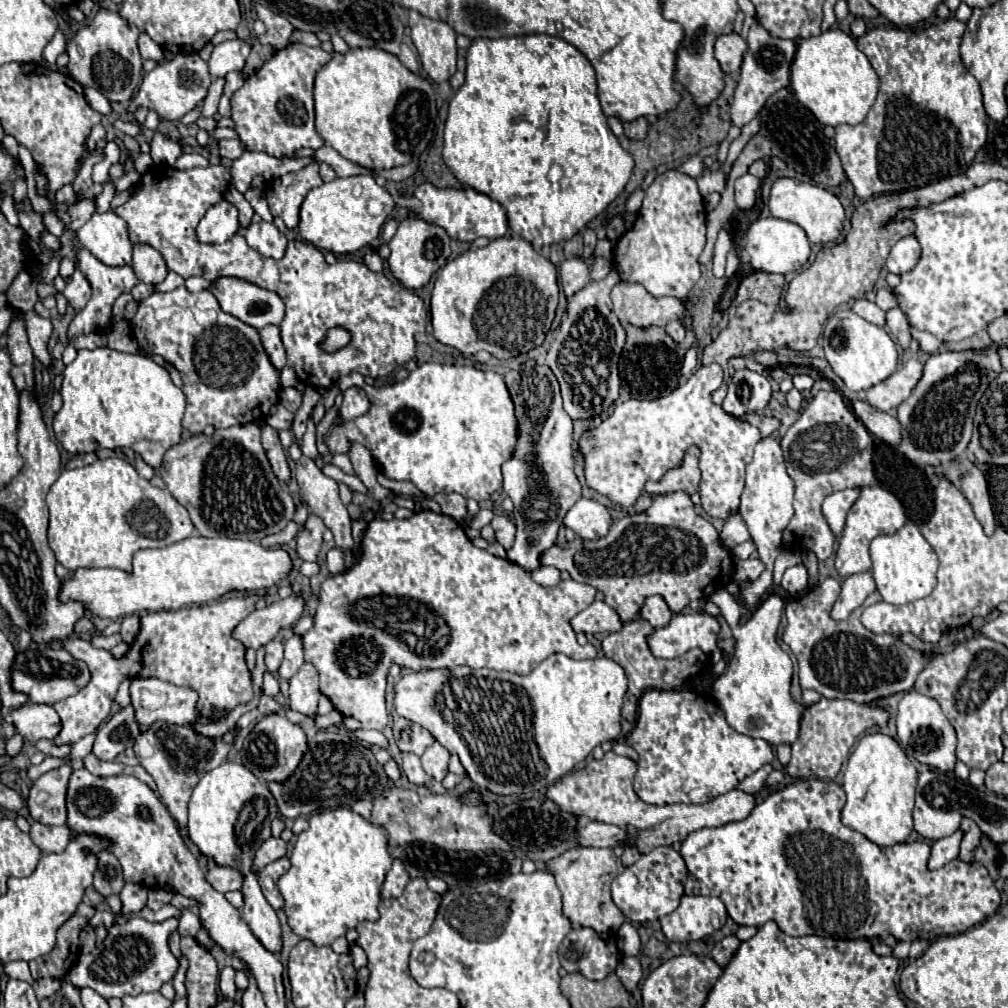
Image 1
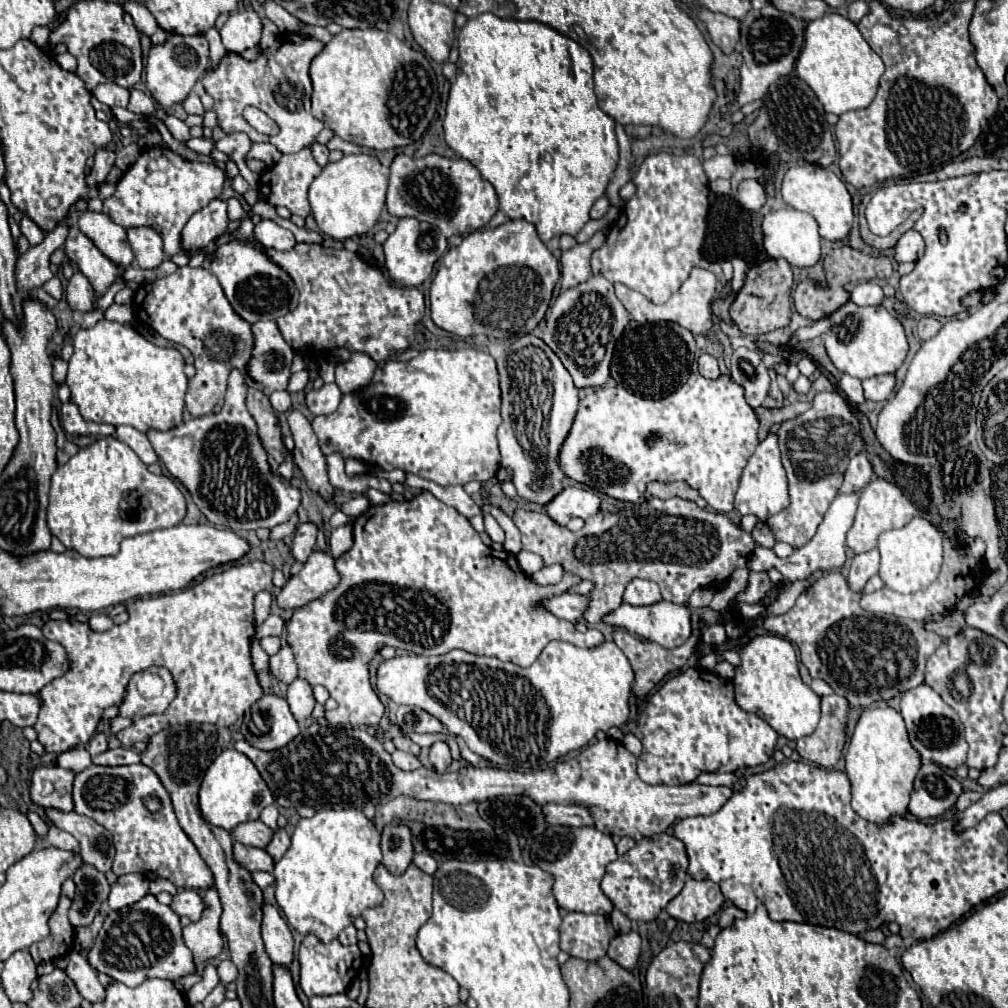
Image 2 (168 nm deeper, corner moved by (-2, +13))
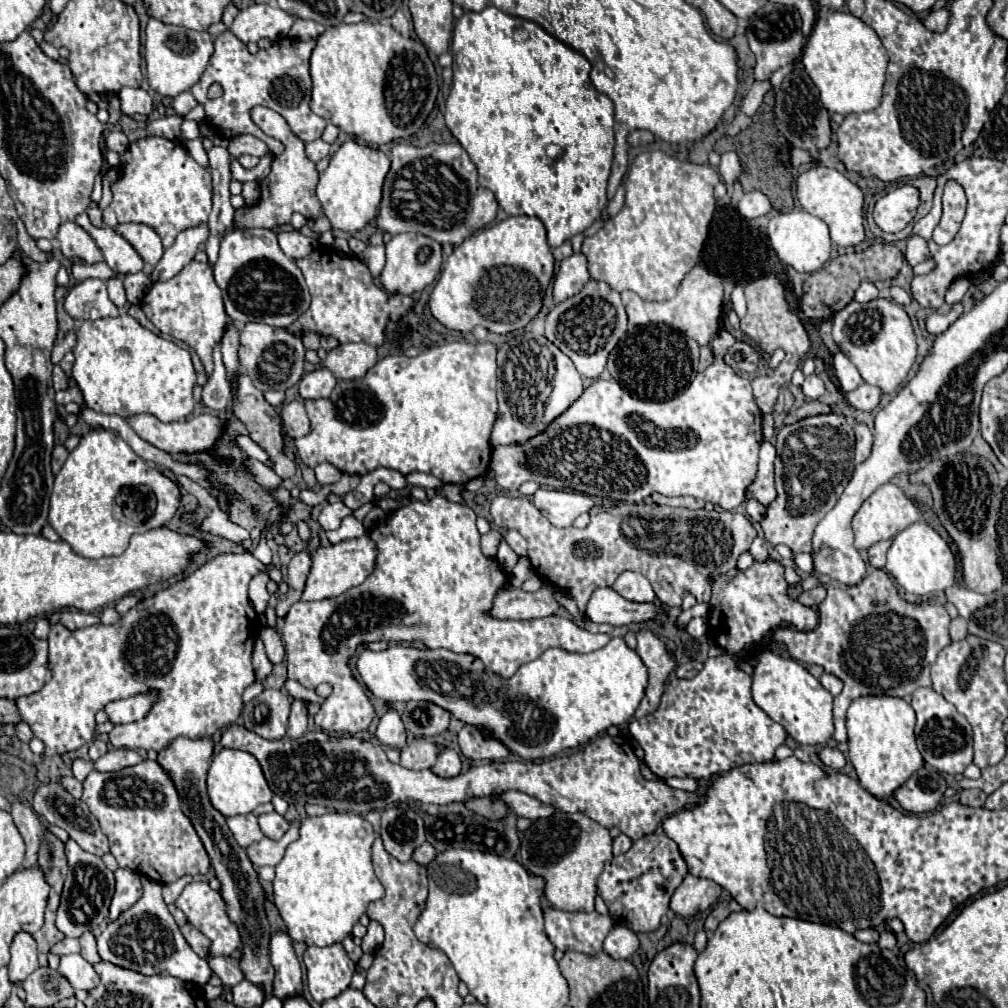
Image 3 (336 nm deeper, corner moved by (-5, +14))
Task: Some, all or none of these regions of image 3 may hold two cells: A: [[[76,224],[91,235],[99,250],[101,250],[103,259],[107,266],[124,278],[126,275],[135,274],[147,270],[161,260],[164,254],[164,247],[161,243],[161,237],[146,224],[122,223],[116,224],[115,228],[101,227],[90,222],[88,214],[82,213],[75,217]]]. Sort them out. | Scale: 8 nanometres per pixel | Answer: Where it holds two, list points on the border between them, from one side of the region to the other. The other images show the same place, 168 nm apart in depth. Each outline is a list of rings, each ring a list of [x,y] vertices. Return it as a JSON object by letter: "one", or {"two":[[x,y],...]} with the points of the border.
{"A":{"two":[[114,228],[134,249],[147,267]]}}

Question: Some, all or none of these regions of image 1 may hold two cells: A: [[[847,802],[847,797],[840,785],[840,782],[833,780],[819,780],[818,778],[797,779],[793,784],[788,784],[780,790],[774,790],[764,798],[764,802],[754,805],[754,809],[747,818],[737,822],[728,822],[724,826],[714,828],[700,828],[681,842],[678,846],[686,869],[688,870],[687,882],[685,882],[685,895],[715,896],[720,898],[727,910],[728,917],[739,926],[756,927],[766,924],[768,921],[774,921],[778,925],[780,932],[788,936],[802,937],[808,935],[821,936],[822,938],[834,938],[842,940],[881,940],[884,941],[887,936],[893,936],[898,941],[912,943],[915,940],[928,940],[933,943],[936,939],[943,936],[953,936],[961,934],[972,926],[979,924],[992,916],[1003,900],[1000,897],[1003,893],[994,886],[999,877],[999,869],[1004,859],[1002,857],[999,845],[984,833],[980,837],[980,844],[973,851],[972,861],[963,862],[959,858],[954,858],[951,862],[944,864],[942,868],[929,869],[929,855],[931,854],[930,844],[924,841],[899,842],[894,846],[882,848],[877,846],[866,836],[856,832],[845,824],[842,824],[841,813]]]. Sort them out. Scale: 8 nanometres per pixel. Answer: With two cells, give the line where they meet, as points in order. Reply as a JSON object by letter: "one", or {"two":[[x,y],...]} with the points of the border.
{"A":"one"}

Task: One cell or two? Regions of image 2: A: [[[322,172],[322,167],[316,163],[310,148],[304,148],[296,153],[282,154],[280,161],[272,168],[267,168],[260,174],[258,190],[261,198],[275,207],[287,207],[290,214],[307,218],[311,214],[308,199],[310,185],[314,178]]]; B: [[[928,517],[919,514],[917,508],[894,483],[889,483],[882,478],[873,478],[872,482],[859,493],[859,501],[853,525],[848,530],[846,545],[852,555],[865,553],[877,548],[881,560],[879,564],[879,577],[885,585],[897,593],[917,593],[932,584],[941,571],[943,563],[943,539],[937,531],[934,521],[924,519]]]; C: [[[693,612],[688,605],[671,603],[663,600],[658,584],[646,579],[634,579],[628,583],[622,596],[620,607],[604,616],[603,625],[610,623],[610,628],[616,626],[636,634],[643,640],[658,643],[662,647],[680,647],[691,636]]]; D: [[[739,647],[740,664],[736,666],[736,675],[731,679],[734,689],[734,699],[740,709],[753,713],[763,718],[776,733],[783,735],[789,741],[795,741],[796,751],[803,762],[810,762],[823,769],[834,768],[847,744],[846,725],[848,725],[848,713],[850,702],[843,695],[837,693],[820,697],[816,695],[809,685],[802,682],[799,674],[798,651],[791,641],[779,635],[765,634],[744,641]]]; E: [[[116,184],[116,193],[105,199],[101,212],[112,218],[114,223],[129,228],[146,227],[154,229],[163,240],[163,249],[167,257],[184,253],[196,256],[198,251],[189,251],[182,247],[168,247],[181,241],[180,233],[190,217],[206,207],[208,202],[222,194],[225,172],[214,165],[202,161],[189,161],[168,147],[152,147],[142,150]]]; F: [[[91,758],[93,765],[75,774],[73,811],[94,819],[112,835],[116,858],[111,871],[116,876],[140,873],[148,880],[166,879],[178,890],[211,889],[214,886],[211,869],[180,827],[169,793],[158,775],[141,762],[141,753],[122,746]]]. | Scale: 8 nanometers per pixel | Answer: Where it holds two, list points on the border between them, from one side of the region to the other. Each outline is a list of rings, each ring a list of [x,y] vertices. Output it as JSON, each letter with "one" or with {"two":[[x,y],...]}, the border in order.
{"A":"one","B":{"two":[[918,514],[897,528],[885,530],[876,539],[877,547]]},"C":{"two":[[662,600],[646,605],[632,605],[622,602]]},"D":{"two":[[821,697],[820,716],[817,725],[809,734],[794,740]]},"E":"one","F":{"two":[[141,762],[125,765],[93,764]]}}

